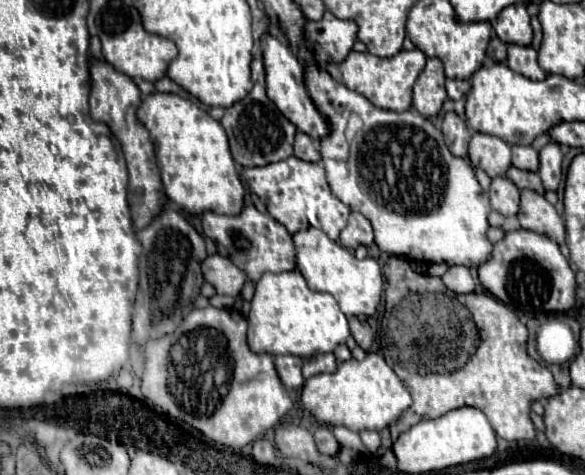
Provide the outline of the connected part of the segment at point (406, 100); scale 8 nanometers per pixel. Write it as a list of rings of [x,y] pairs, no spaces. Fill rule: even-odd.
[[[401,50],[391,58],[379,58],[369,52],[365,54],[351,52],[345,62],[331,64],[331,70],[337,82],[343,82],[349,90],[363,94],[375,106],[387,108],[393,112],[405,112],[413,106],[413,84],[423,72],[425,62],[427,58],[421,50]]]

